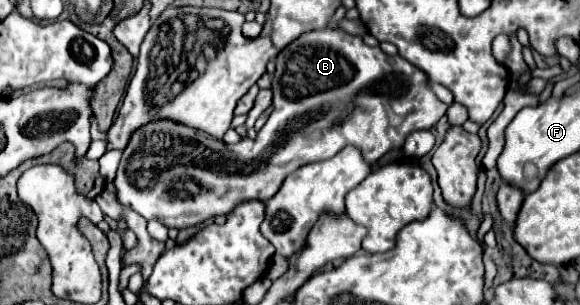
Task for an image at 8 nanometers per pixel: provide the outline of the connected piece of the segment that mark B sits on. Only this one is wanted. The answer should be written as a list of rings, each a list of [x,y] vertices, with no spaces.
[[[320,28],[298,36],[276,56],[276,72],[272,76],[274,112],[254,140],[244,138],[238,144],[226,146],[222,140],[206,132],[158,120],[136,130],[124,148],[114,186],[116,196],[124,206],[130,206],[146,220],[158,220],[170,228],[196,226],[212,216],[228,214],[242,200],[270,200],[282,186],[284,178],[308,162],[332,158],[344,146],[352,144],[362,150],[368,164],[380,160],[392,148],[400,148],[406,136],[414,130],[426,130],[446,114],[446,104],[430,90],[428,76],[404,60],[388,56],[378,46],[368,46],[360,36],[350,36],[342,30]]]

